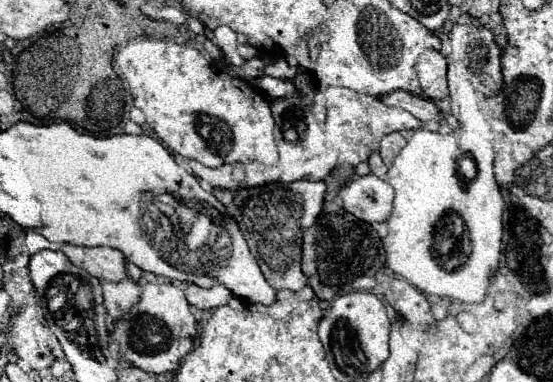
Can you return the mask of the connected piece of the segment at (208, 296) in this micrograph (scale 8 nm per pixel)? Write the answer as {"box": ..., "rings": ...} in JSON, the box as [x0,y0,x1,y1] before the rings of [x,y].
{"box":[185,285,231,309],"rings":[[[189,285],[185,289],[185,295],[187,295],[187,301],[193,307],[197,307],[197,309],[213,309],[213,307],[219,307],[219,305],[223,305],[231,297],[225,287],[201,289],[201,287],[195,287],[195,285]]]}

